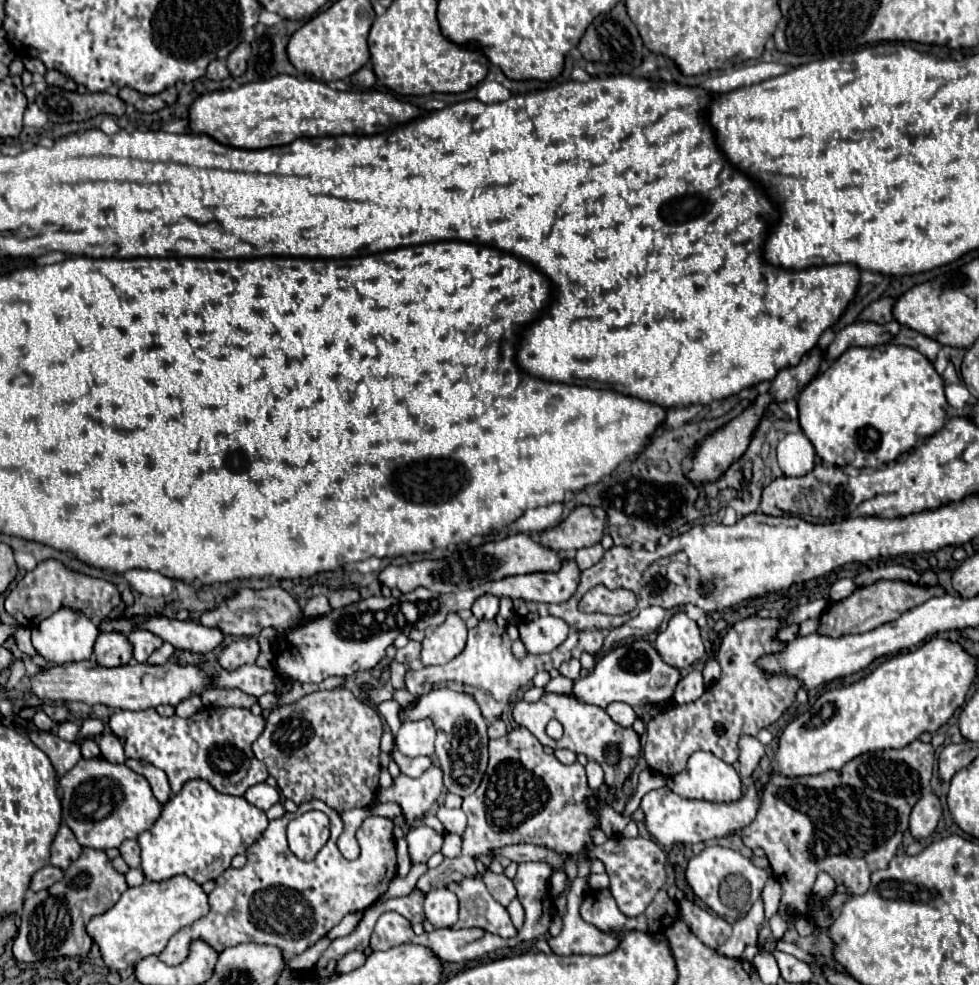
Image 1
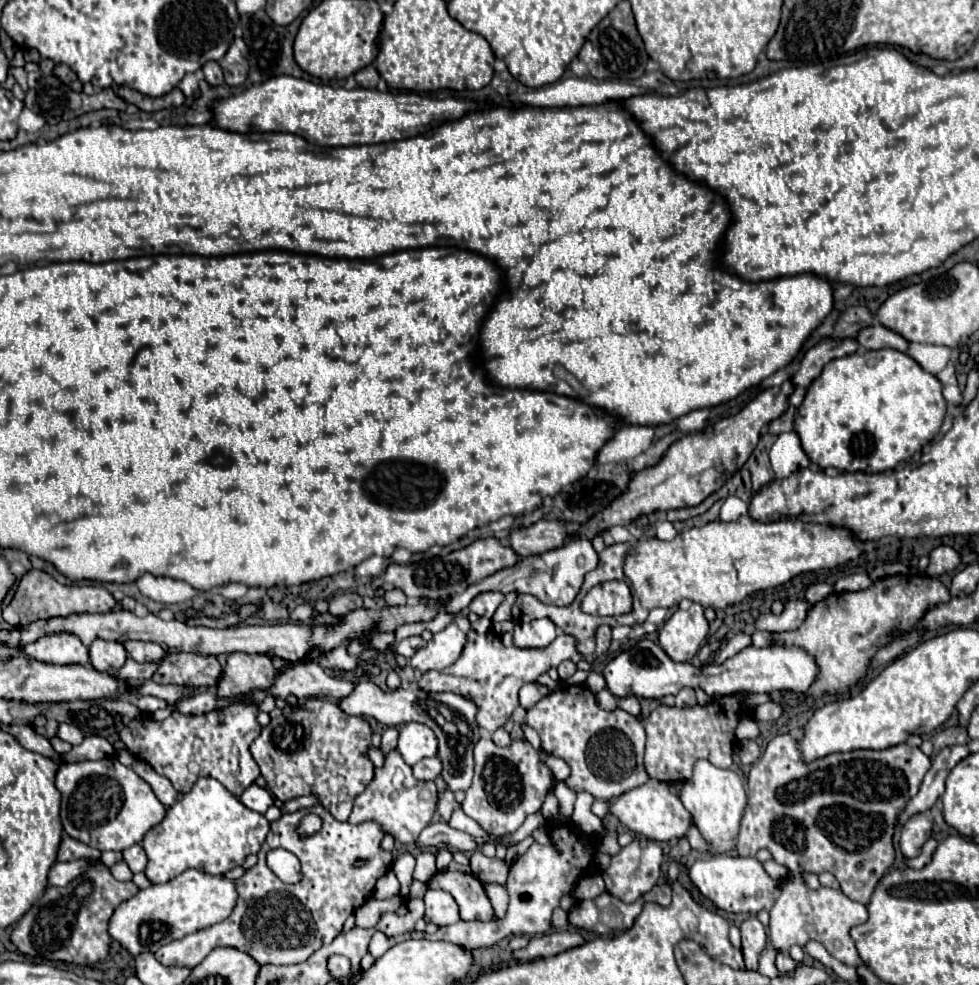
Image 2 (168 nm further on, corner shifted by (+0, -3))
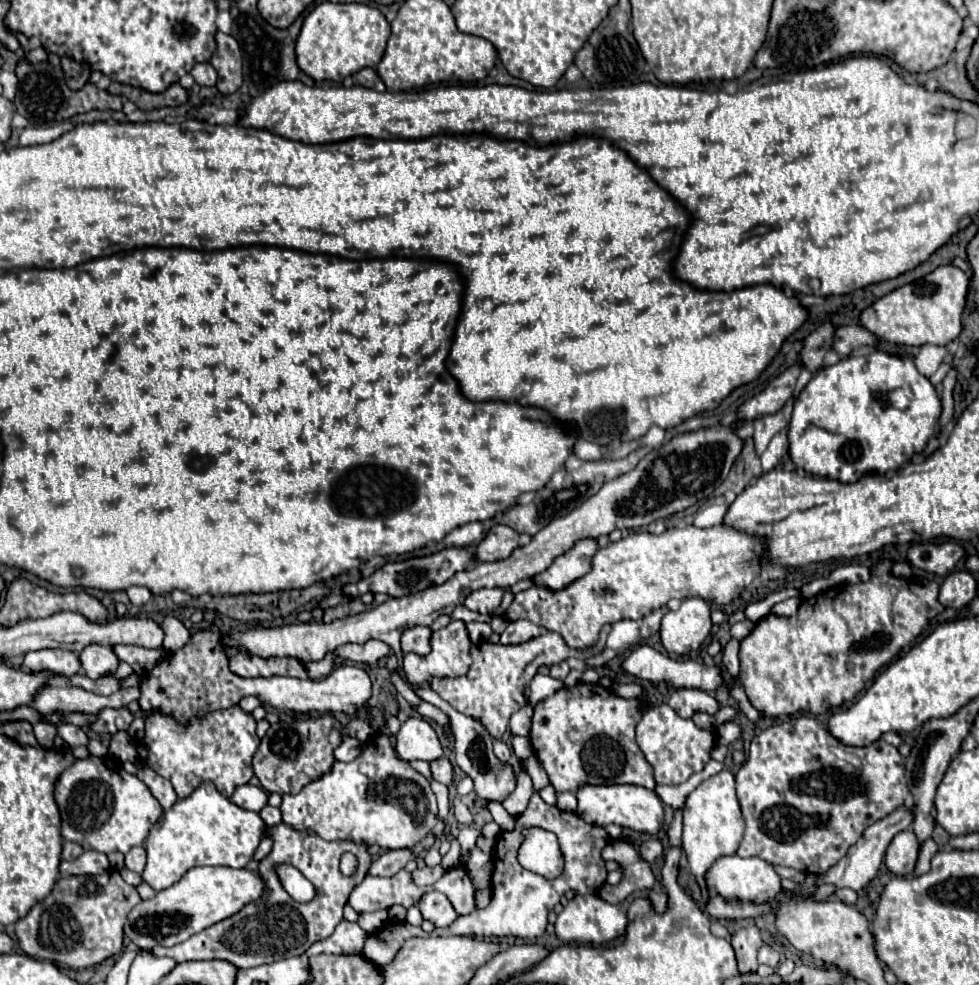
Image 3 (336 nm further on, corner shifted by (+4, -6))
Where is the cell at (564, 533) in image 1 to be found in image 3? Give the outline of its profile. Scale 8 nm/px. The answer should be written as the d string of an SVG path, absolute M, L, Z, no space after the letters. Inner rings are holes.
M494 525L478 545L476 561L500 561L512 555L518 547L522 547L518 531L512 531L512 527L506 525Z

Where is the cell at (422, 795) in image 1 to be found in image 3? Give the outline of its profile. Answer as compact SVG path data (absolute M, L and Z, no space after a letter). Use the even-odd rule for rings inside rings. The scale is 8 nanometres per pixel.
M374 735L358 759L350 763L334 763L330 773L308 783L298 795L282 795L282 821L286 825L294 829L312 829L328 841L350 839L366 845L378 843L382 849L414 847L426 833L434 829L436 817L436 795L432 793L428 779L412 769L410 763L398 759L396 749L384 735Z

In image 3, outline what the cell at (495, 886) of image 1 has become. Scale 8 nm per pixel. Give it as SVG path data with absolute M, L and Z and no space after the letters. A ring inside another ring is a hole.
M462 827L460 833L458 833L458 843L460 843L462 851L472 851L480 837L482 837L480 829L476 829L476 827Z

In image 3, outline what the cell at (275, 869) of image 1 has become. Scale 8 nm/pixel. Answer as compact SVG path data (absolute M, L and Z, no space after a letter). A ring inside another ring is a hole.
M286 823L268 827L268 837L272 839L272 851L270 855L266 855L260 865L258 865L258 875L264 881L264 895L248 905L244 905L236 915L192 935L188 941L178 943L174 947L154 947L152 953L156 957L172 957L176 963L184 963L184 961L194 961L194 959L224 959L234 963L238 969L250 969L250 967L258 967L262 963L272 963L272 961L280 961L280 959L288 959L288 957L296 957L302 955L312 943L326 939L328 935L332 935L332 931L336 929L336 925L344 919L342 909L348 903L348 895L352 893L352 889L366 877L368 867L372 865L372 855L368 853L368 845L364 843L352 843L352 841L326 841L320 839L320 835L316 835L314 831L298 831L294 827L288 827ZM342 853L354 853L358 857L358 873L352 877L344 877L338 869L340 857ZM280 861L286 861L290 865L294 865L296 869L302 871L302 875L314 885L316 889L316 897L308 903L298 903L292 897L288 897L288 893L282 889L282 885L276 881L274 875L274 865L278 865Z

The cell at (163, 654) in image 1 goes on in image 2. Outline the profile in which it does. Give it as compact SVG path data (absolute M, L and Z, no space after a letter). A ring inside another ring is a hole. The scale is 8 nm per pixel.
M128 658L126 664L116 672L116 676L128 684L136 684L148 680L156 672L156 668L156 664L136 664L132 658Z

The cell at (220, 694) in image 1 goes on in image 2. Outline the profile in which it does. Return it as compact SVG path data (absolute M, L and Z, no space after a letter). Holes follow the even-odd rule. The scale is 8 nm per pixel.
M234 652L228 656L224 666L224 676L218 684L218 696L232 698L234 694L244 694L252 688L268 688L274 680L276 670L268 656Z

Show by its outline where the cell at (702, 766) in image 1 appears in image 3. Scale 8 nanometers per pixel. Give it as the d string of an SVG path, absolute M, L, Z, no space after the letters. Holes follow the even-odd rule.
M720 771L710 779L702 781L686 799L684 807L684 835L682 849L686 851L690 871L698 881L704 879L704 873L710 865L724 855L734 855L744 833L744 819L740 811L740 801L736 799L736 783L730 771Z

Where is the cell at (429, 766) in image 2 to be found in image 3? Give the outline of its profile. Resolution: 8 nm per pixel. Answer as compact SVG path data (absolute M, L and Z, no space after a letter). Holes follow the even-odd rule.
M440 757L436 761L430 763L430 771L432 771L432 777L444 785L450 785L452 781L452 765L446 757Z

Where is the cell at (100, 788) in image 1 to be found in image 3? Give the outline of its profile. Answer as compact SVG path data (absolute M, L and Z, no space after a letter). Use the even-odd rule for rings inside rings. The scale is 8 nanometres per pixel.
M96 757L78 759L62 771L54 795L62 817L62 837L106 855L112 851L128 853L132 847L142 845L150 827L162 815L160 803L136 775L124 773L114 761L110 761L108 769L106 761Z

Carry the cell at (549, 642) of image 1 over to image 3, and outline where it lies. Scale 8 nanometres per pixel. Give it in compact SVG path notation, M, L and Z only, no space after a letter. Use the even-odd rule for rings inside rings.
M528 619L510 621L506 631L500 635L500 643L502 645L518 645L518 643L526 643L538 635L542 635L542 629L536 623L532 623Z

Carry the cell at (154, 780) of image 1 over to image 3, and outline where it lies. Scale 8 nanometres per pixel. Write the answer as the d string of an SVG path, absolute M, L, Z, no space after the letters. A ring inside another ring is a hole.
M136 763L136 777L150 789L150 793L158 799L158 803L162 805L162 809L170 809L174 803L176 803L176 793L174 793L174 787L168 779L156 775L148 765L142 765L142 763Z

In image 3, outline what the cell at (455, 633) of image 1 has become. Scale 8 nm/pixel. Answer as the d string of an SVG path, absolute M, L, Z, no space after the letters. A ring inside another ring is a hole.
M450 621L448 627L434 631L432 633L432 651L424 657L416 655L416 653L408 653L404 655L404 663L402 663L402 671L406 675L406 679L412 685L420 685L432 677L456 677L456 675L466 675L468 667L472 664L471 650L473 644L468 637L466 625L464 621Z

